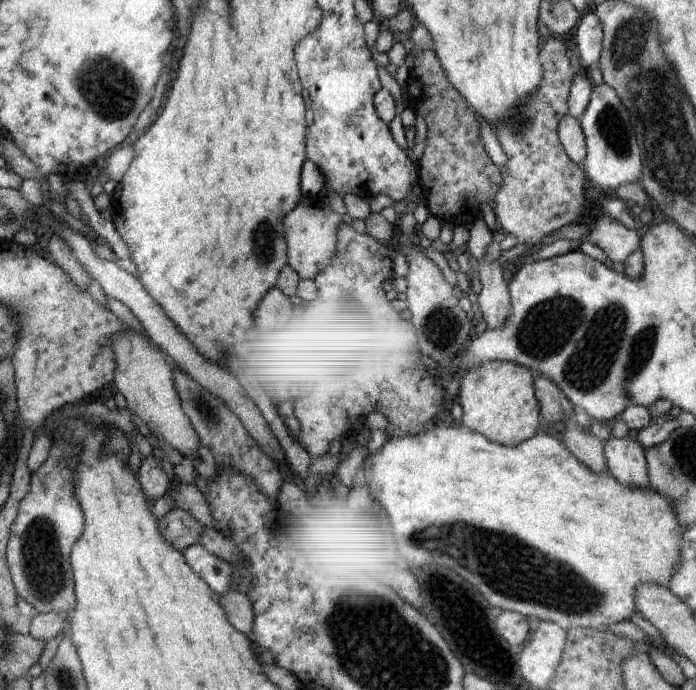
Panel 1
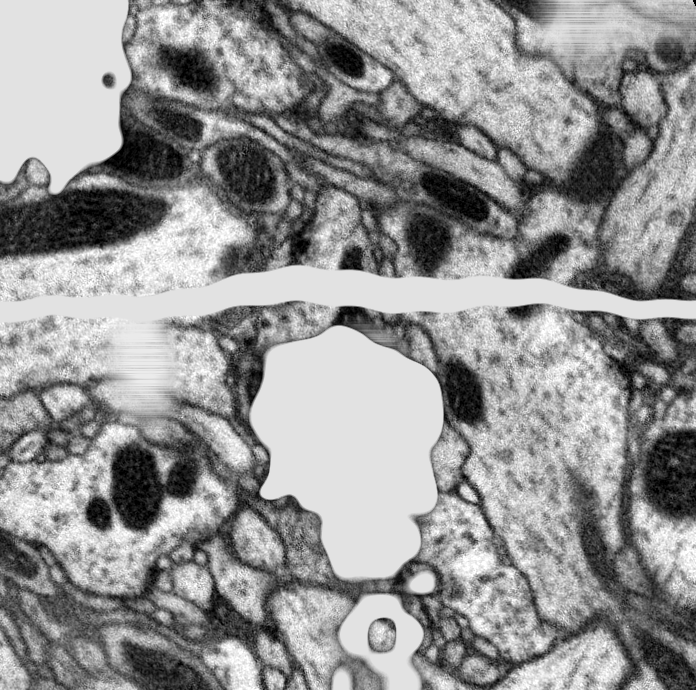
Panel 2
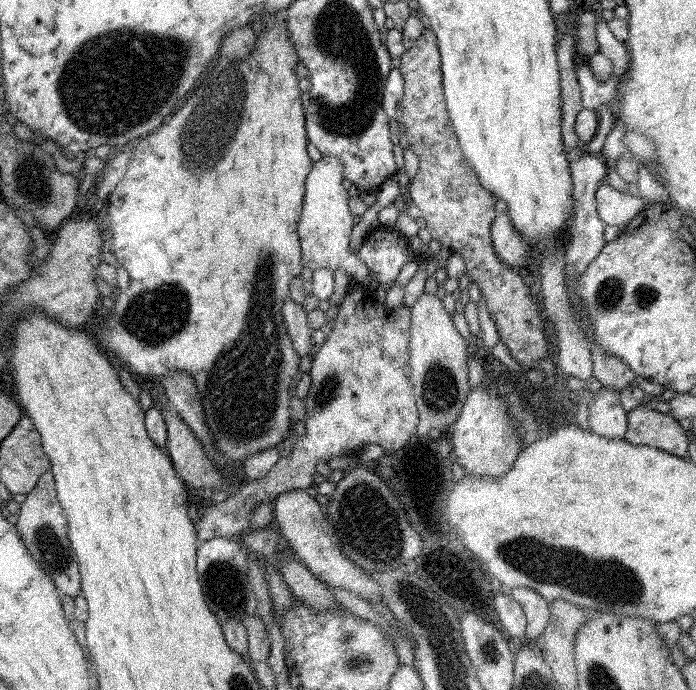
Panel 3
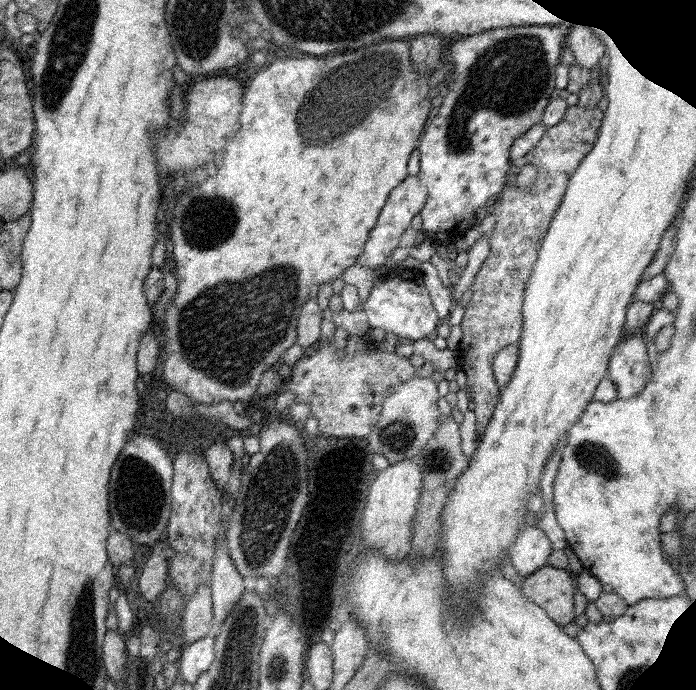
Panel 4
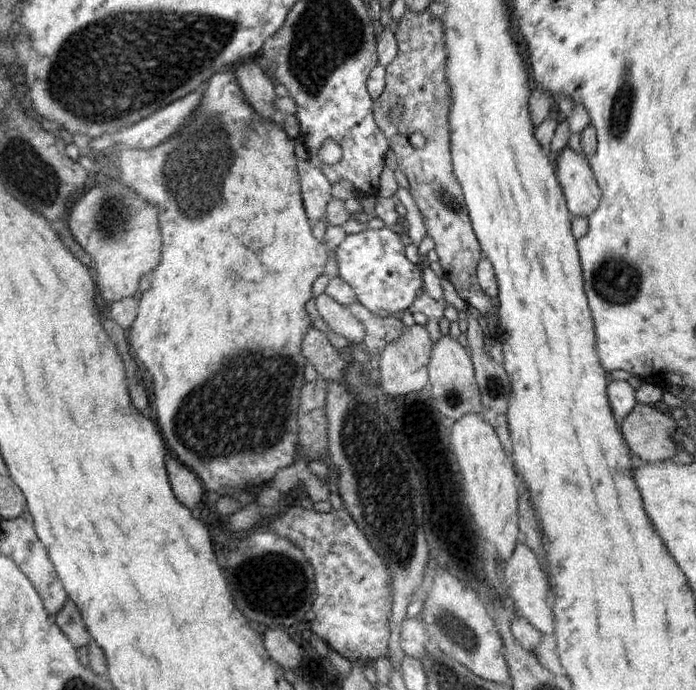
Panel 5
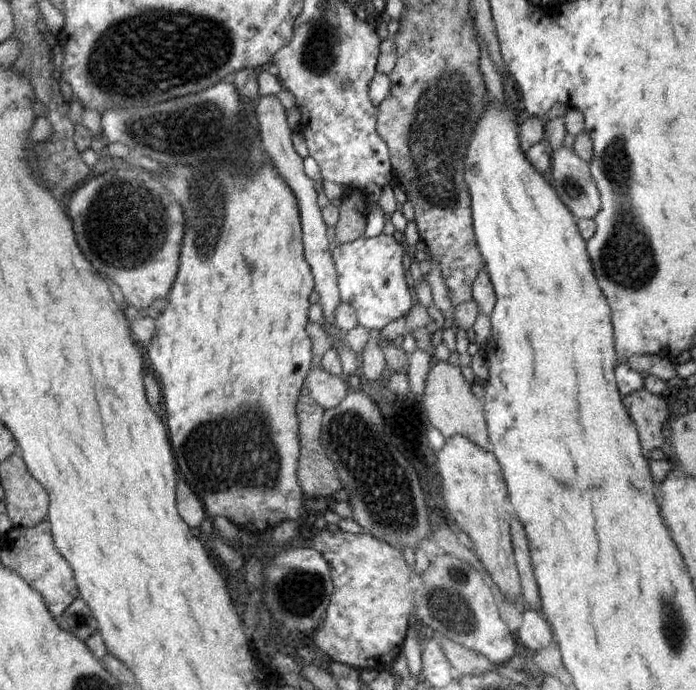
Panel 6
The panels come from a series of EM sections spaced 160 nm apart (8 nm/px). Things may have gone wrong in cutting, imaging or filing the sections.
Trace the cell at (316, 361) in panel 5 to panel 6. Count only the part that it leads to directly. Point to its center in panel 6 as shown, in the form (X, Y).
(325, 387)

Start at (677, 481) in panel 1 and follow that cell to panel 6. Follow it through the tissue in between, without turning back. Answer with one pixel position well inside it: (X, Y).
(648, 411)

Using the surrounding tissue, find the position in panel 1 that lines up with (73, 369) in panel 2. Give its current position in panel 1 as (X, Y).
(594, 465)

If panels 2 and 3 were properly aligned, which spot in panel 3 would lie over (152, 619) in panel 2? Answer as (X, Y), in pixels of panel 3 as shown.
(663, 207)

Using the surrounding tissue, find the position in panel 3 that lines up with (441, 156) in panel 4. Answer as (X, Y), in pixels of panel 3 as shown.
(326, 127)

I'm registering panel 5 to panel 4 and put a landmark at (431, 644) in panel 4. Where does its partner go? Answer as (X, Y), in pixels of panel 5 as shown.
(589, 548)

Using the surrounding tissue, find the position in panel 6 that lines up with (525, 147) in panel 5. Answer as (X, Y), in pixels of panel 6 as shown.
(523, 155)

